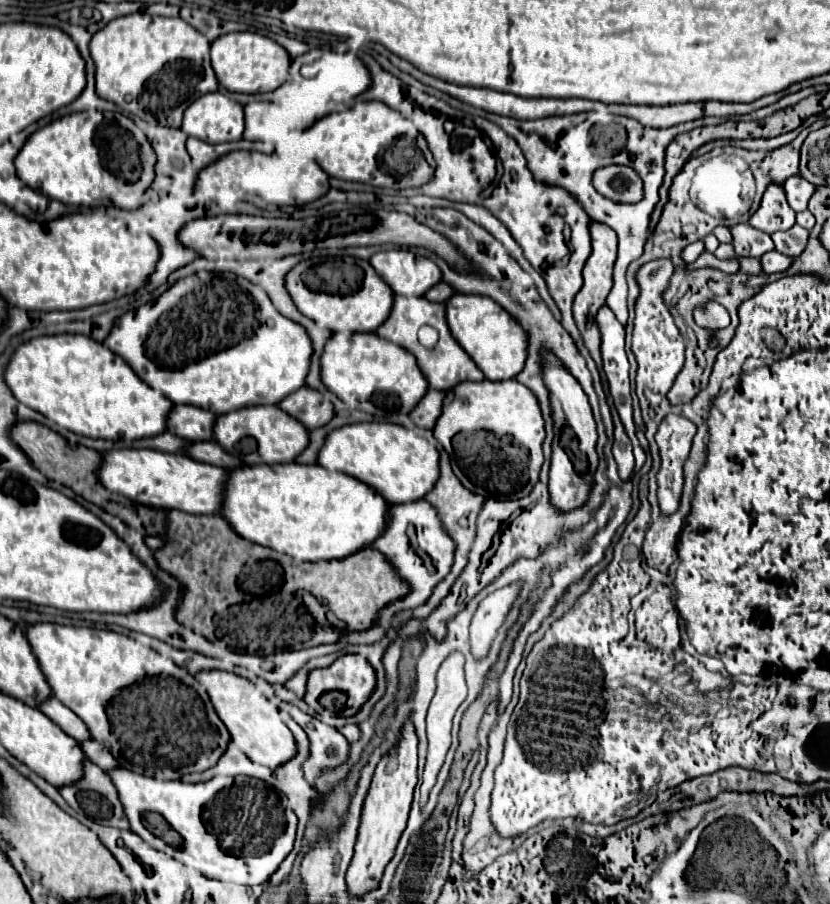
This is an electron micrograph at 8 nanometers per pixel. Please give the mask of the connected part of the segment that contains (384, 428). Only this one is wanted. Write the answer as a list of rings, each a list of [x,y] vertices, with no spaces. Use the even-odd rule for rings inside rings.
[[[359,422],[331,430],[317,454],[317,464],[361,480],[383,496],[387,504],[423,498],[439,476],[439,452],[413,430],[389,422]]]

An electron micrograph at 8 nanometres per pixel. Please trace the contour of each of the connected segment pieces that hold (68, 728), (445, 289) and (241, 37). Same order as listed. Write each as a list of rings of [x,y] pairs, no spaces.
[[[55,696],[47,698],[47,702],[45,702],[45,700],[39,702],[39,710],[41,710],[45,716],[49,716],[49,718],[51,718],[65,734],[69,734],[71,738],[75,738],[75,740],[79,740],[79,742],[83,742],[83,738],[91,738],[89,732],[85,730],[87,726],[85,726],[65,704],[61,704]]]
[[[439,282],[435,286],[431,286],[427,292],[425,292],[425,298],[431,300],[431,302],[445,302],[449,296],[453,294],[453,288],[445,282]]]
[[[231,32],[219,36],[211,48],[211,66],[217,74],[219,84],[229,92],[243,92],[243,94],[271,92],[287,80],[289,64],[291,58],[285,48],[255,32]]]

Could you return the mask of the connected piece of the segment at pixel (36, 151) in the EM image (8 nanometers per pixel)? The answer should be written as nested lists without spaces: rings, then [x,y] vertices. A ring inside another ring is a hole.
[[[87,110],[65,116],[31,134],[17,154],[17,176],[31,190],[61,204],[113,204],[135,210],[141,206],[141,196],[149,188],[155,172],[151,148],[143,132],[127,116]]]

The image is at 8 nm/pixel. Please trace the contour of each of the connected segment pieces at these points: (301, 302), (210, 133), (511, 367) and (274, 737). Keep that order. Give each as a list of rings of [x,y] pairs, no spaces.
[[[307,258],[301,260],[287,276],[285,288],[297,310],[315,324],[333,334],[370,333],[389,316],[393,306],[393,290],[375,274],[367,260],[353,258],[353,274],[349,258]]]
[[[209,92],[185,110],[181,130],[207,144],[239,140],[243,134],[243,108],[221,92]]]
[[[455,294],[445,302],[445,316],[453,338],[471,356],[487,380],[509,380],[515,378],[517,370],[523,368],[527,336],[523,328],[491,298],[477,294]]]
[[[203,670],[195,678],[205,686],[217,716],[227,726],[231,740],[255,762],[263,766],[279,766],[295,756],[295,740],[291,730],[279,718],[279,710],[245,678],[225,670]]]

